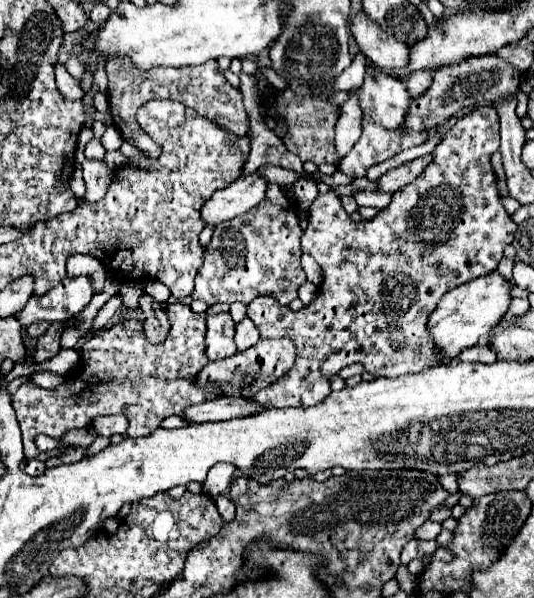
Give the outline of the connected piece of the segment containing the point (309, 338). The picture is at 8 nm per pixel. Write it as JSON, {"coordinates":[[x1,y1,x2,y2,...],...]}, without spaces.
{"coordinates":[[483,105,463,115,447,131,443,143,433,151,435,159,419,179,393,193,391,203,373,219,357,223,345,213,333,191,317,195,309,207,309,225,301,237,301,249,311,253,323,269,317,297,299,311,289,311,287,305,277,303,269,295,257,297,247,305,247,315,257,325,261,337,291,337,297,345,297,359,289,373,271,387,255,393,253,399,265,403,269,409,317,405,331,393,331,377,351,363,361,363,375,377,401,377,443,365,443,353,433,343,427,325,429,315,447,291,495,271,503,257,503,247,513,241,517,231,517,225,501,203,497,177,491,167,491,155,497,149,497,111,491,105]]}

